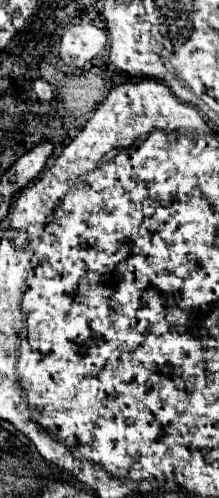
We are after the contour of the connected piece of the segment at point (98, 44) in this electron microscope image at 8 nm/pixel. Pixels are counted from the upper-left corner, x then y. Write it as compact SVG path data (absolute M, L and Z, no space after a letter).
M82 21L66 29L60 39L59 57L69 67L81 69L86 61L95 58L105 47L105 31Z

